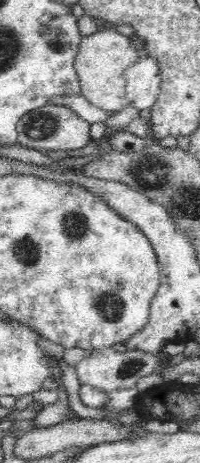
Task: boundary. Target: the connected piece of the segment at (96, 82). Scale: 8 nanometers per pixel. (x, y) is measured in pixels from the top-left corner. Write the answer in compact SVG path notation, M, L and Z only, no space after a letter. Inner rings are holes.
M115 27L105 28L83 36L79 45L74 67L81 85L81 96L93 104L95 108L101 108L105 112L117 113L127 105L125 71L137 59L139 53L132 45L130 37L121 35Z

